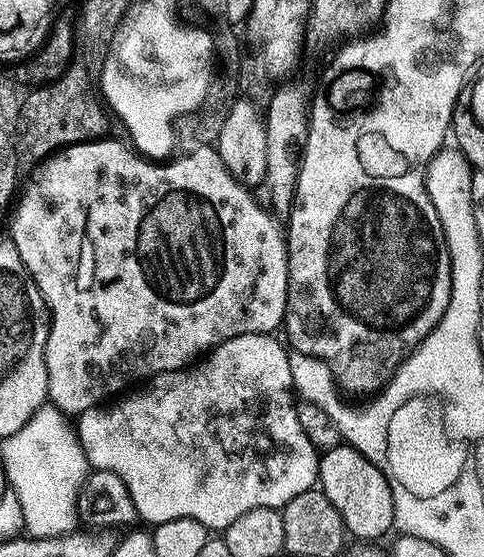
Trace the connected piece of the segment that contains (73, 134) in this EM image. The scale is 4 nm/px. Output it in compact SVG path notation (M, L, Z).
M70 66L60 79L33 89L30 97L26 98L23 115L28 149L38 153L38 161L40 153L43 161L65 147L73 147L75 143L90 143L109 134L109 112L100 95L92 98L88 80L84 79L84 70L79 66Z

